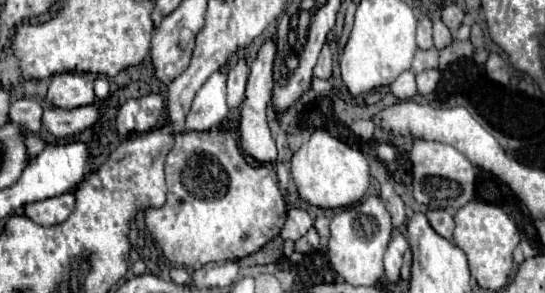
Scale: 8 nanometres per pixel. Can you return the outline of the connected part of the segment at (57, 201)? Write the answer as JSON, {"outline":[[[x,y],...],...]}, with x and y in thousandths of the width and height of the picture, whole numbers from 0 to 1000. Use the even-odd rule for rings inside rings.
{"outline":[[[114,659],[110,672],[88,672],[48,700],[48,741],[70,768],[106,768],[125,747],[136,713],[136,666]]]}

